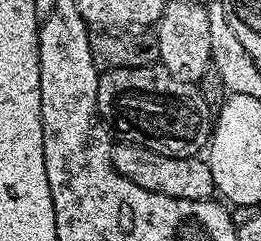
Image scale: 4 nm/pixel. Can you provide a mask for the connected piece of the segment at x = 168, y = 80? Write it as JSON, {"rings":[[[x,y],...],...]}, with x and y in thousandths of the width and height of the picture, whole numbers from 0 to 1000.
{"rings":[[[609,261],[406,295],[383,307],[368,382],[383,498],[448,573],[471,577],[487,598],[540,602],[575,627],[605,627],[655,651],[743,651],[801,598],[820,515],[820,452],[797,440],[766,365],[762,349],[651,311],[651,295]]]}

